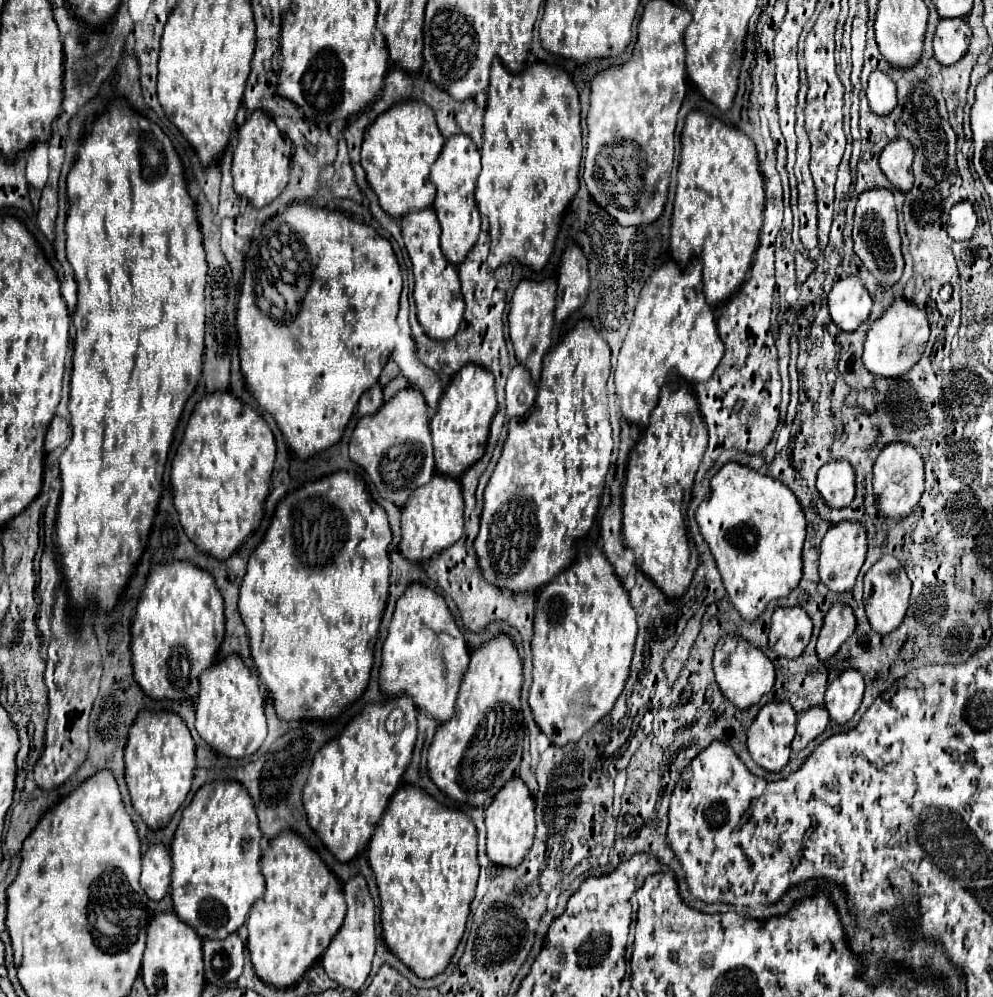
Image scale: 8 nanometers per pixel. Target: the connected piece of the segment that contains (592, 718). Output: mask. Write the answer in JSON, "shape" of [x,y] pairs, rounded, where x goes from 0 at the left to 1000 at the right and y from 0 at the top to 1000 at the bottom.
{"shape":[[[583,544],[577,566],[541,594],[533,708],[557,748],[581,744],[619,708],[633,680],[639,638],[639,612],[617,568],[599,546]]]}

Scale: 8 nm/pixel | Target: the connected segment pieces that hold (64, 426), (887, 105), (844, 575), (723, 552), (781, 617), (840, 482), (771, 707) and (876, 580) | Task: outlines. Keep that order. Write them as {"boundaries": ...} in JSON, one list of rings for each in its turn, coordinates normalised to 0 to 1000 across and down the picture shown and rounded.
{"boundaries":[[[[55,417],[49,425],[49,433],[47,433],[47,439],[45,439],[45,451],[47,453],[55,451],[57,447],[61,447],[63,443],[69,441],[69,435],[72,435],[69,423],[61,417]]],[[[881,70],[875,76],[875,88],[873,88],[873,98],[875,106],[883,114],[897,112],[903,104],[903,86],[901,80],[895,78],[893,72]]],[[[845,524],[833,532],[827,544],[825,576],[827,584],[839,594],[855,594],[861,588],[865,572],[873,556],[873,530],[867,524]]],[[[732,463],[716,481],[714,497],[702,510],[702,526],[708,540],[712,542],[722,570],[726,574],[734,604],[744,612],[744,616],[758,624],[772,610],[774,602],[791,600],[799,590],[803,590],[809,576],[809,544],[811,544],[811,514],[805,499],[787,481],[770,477],[750,465]]],[[[782,608],[776,620],[774,650],[784,658],[801,660],[811,652],[817,632],[819,624],[807,608]]],[[[843,461],[827,467],[823,475],[823,491],[837,510],[851,510],[861,497],[861,475],[857,463]]],[[[774,704],[752,732],[756,760],[770,772],[784,774],[795,764],[803,716],[795,704]]],[[[889,558],[875,570],[875,574],[871,576],[869,602],[873,610],[873,620],[881,634],[885,636],[899,634],[909,624],[915,608],[915,596],[917,596],[917,582],[913,580],[909,566],[901,558]]]]}

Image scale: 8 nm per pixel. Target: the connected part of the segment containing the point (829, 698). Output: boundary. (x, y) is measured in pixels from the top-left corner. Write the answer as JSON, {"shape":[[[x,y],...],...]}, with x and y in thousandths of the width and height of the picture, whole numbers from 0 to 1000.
{"shape":[[[849,672],[831,694],[831,710],[835,712],[835,720],[843,726],[859,720],[865,710],[871,694],[871,682],[865,672]]]}

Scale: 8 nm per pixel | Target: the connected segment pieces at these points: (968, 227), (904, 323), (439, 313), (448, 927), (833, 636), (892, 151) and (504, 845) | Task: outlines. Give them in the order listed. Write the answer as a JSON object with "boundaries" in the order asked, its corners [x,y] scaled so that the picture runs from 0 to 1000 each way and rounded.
{"boundaries":[[[[964,203],[956,213],[954,233],[962,243],[976,241],[980,237],[980,231],[984,229],[984,215],[978,207],[978,203]]],[[[903,299],[899,301],[891,313],[875,327],[873,341],[871,341],[871,353],[869,353],[869,365],[875,373],[883,377],[907,377],[925,361],[930,353],[930,345],[934,345],[936,339],[936,321],[927,307],[923,307],[917,301]]],[[[426,209],[412,213],[404,219],[404,231],[406,231],[406,243],[410,249],[410,255],[416,265],[416,277],[418,277],[418,291],[416,301],[420,307],[420,321],[428,335],[438,341],[454,341],[464,325],[468,303],[464,297],[464,285],[460,277],[460,267],[452,265],[450,259],[444,253],[442,247],[442,223],[436,209]]],[[[406,788],[400,792],[400,796],[394,800],[376,841],[374,841],[374,847],[372,847],[372,855],[370,855],[370,861],[372,861],[372,869],[378,877],[378,885],[380,885],[380,891],[382,891],[382,901],[384,901],[384,929],[386,929],[386,943],[390,947],[390,951],[414,973],[418,975],[422,981],[438,981],[440,977],[444,977],[450,967],[454,965],[464,941],[466,941],[466,935],[468,935],[468,927],[470,927],[470,921],[472,921],[472,909],[474,909],[474,903],[478,899],[478,889],[480,889],[480,881],[482,881],[482,867],[480,867],[480,832],[478,832],[478,826],[474,824],[472,818],[464,818],[452,810],[448,810],[446,806],[442,806],[440,802],[436,802],[430,794],[418,790],[418,788]]],[[[841,604],[831,616],[831,624],[823,642],[823,656],[827,662],[841,658],[845,648],[859,636],[861,632],[861,616],[855,606]]],[[[901,138],[897,140],[887,156],[885,156],[885,166],[897,181],[897,185],[907,191],[915,193],[919,187],[919,173],[917,173],[917,162],[919,162],[919,146],[911,138]]],[[[517,780],[503,792],[501,800],[488,812],[488,828],[490,828],[490,861],[498,869],[513,869],[519,871],[527,865],[529,857],[537,847],[539,837],[539,804],[527,786],[525,780]]]]}

